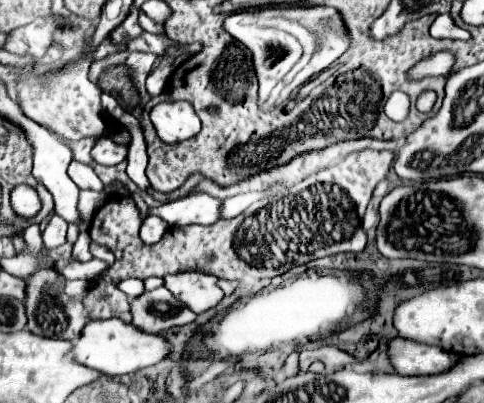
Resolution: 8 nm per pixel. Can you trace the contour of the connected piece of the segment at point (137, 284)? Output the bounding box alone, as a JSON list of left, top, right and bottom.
[117,278,145,298]

